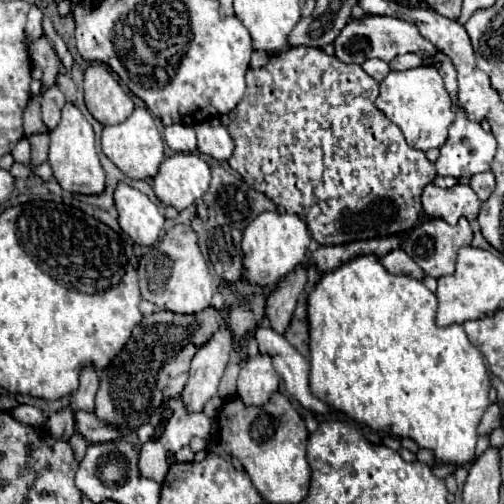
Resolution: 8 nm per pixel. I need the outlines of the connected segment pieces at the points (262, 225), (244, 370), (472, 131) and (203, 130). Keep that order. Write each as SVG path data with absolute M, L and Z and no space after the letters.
M261 212L243 232L243 264L245 264L245 282L257 284L261 288L279 282L295 266L305 262L307 248L311 244L311 232L303 218L297 214L285 212Z
M257 354L249 358L239 372L237 380L237 394L245 404L261 406L273 392L277 392L279 374L273 370L269 354Z
M453 104L453 112L455 112L457 118L455 118L453 126L449 128L449 138L441 146L441 156L437 158L435 168L437 168L439 176L453 176L453 178L465 176L465 178L471 178L479 172L489 170L489 162L493 160L493 134L485 132L481 128L481 124L471 122L465 116L465 110L461 106Z
M197 124L197 148L199 152L213 156L217 160L227 160L233 154L233 140L225 126L211 126L211 124Z

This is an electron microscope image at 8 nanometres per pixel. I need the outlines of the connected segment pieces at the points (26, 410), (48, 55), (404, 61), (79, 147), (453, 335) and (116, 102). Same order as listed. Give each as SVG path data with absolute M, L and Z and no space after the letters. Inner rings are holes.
M17 406L13 412L11 412L11 416L15 418L15 420L19 420L19 422L23 422L23 424L29 424L29 426L35 426L35 428L41 428L43 424L45 424L45 420L47 420L47 416L41 412L41 410L37 410L37 408L33 408L33 406Z
M47 36L37 38L31 44L31 58L33 62L43 70L43 80L41 80L41 90L49 88L55 84L55 74L57 74L57 54Z
M417 54L395 56L395 58L389 62L389 66L391 66L393 70L409 70L409 68L417 68L417 66L421 66L421 64L423 64L423 60L421 60Z
M67 102L61 112L61 122L55 130L49 134L49 164L53 166L53 174L63 190L77 192L77 194L99 194L105 190L105 174L99 164L99 156L95 150L95 138L93 128L89 120L83 116L83 112Z
M357 256L343 266L339 266L333 272L325 272L313 292L309 294L309 348L311 348L311 372L309 372L309 384L311 392L331 404L335 410L341 410L349 418L353 418L359 424L365 424L373 430L379 432L389 432L397 438L411 438L415 440L421 448L427 448L435 454L435 458L443 464L457 464L457 466L471 466L475 462L475 444L479 440L477 436L477 426L481 422L483 412L487 410L489 402L489 388L491 388L491 378L483 362L483 354L469 342L463 326L453 324L447 328L439 328L435 324L435 312L437 312L437 298L431 290L425 288L423 282L413 280L409 276L393 276L389 274L377 256Z
M91 64L85 70L85 104L91 116L103 126L121 124L135 108L133 100L101 64Z

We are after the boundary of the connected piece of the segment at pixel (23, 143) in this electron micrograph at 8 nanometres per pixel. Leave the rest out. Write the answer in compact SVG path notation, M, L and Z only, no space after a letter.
M21 138L15 148L11 150L15 162L21 162L21 164L27 164L29 162L29 156L31 156L31 150L29 150L29 140L27 138Z

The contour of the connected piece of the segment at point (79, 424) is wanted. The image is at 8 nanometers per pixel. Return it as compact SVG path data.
M75 412L75 428L87 442L103 442L103 440L115 440L115 436L121 436L109 426L103 426L95 414L89 412Z

